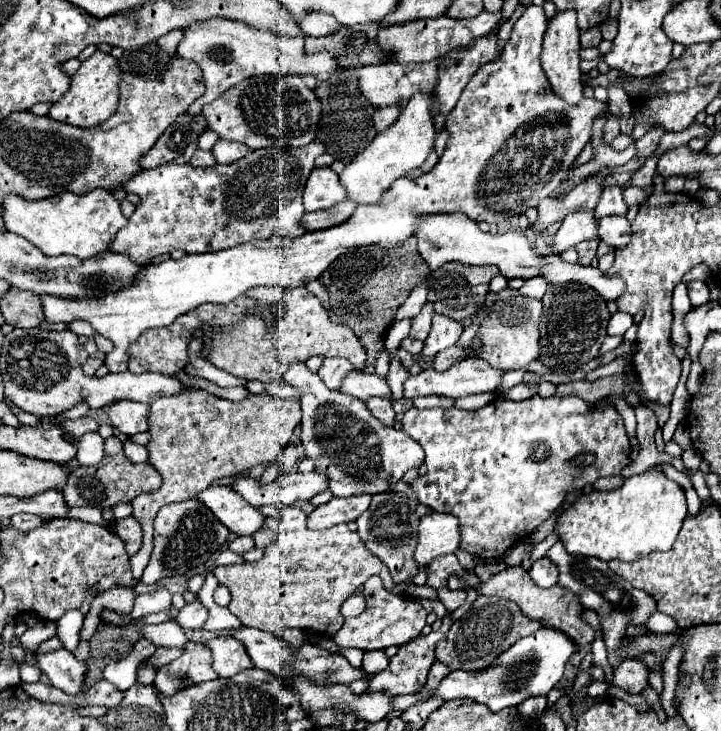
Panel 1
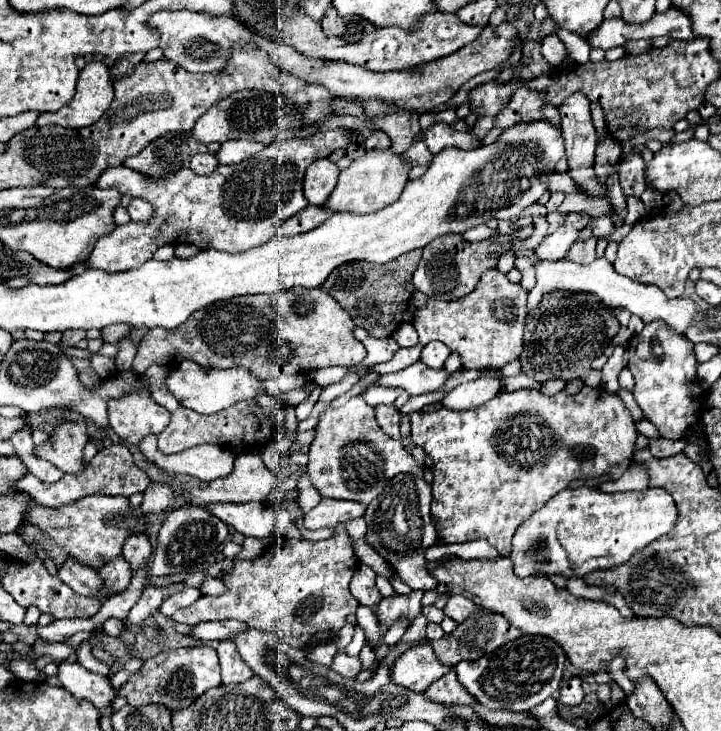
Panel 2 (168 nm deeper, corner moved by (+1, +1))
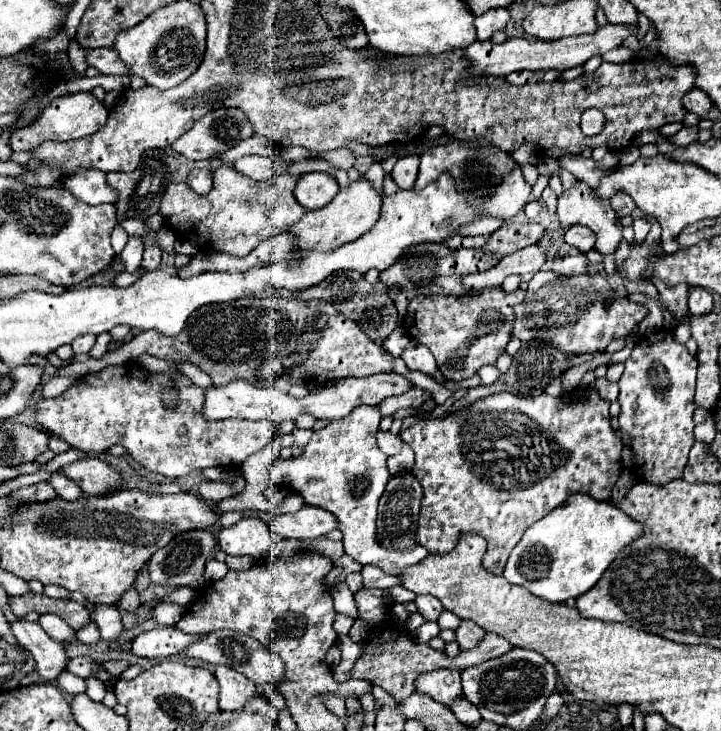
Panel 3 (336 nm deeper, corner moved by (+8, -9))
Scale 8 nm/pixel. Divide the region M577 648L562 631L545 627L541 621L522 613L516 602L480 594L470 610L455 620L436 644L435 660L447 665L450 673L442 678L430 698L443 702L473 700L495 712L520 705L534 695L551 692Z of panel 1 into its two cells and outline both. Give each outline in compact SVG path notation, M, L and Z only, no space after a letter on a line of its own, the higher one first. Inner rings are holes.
M480 594L473 601L470 610L455 620L450 630L436 644L435 660L447 665L447 669L481 671L495 665L498 657L510 649L516 641L532 635L545 625L541 621L530 619L522 613L518 604L507 598Z
M544 626L532 635L516 641L498 657L495 665L481 671L450 670L435 691L430 693L430 698L443 699L443 702L473 700L486 704L487 708L495 712L520 705L534 695L543 696L551 692L562 679L564 666L577 648L568 635Z

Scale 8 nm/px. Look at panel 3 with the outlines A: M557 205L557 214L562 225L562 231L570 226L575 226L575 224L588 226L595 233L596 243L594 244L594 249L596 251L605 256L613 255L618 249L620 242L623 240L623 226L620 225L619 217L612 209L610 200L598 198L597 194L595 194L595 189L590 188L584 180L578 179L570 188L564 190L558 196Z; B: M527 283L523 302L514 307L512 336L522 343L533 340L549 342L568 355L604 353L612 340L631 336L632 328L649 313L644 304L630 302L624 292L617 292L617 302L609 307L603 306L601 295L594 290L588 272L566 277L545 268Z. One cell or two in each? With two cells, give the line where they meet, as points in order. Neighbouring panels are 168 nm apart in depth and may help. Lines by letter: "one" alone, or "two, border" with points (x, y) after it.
A: one
B: one

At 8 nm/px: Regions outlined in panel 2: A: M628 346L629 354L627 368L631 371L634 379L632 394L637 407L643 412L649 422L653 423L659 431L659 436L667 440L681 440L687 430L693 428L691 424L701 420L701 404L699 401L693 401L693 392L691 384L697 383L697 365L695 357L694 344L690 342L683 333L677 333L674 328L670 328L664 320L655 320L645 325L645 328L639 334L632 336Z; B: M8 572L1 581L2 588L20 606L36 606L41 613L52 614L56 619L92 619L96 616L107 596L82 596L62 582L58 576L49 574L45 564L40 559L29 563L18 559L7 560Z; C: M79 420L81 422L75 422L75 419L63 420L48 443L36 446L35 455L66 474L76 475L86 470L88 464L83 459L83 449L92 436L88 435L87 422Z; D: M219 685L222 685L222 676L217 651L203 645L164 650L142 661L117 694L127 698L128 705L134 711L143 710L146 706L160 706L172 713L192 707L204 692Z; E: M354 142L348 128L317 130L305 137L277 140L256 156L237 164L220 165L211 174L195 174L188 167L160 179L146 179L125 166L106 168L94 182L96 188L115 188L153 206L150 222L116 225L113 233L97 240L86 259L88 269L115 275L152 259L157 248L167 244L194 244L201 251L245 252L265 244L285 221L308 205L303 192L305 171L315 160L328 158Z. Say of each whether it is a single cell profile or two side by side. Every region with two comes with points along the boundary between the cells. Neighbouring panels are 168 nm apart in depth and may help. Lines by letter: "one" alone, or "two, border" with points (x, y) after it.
A: one
B: one
C: one
D: one
E: one

